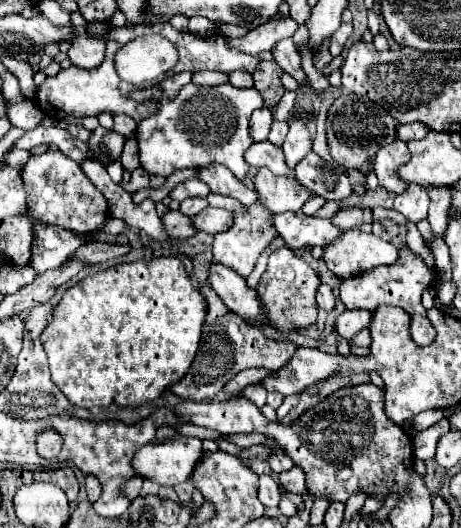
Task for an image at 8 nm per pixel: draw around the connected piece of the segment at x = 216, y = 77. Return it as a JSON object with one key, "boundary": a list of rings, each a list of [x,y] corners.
{"boundary":[[[199,71],[199,73],[193,73],[191,81],[195,85],[223,85],[229,81],[229,77],[219,71]]]}

